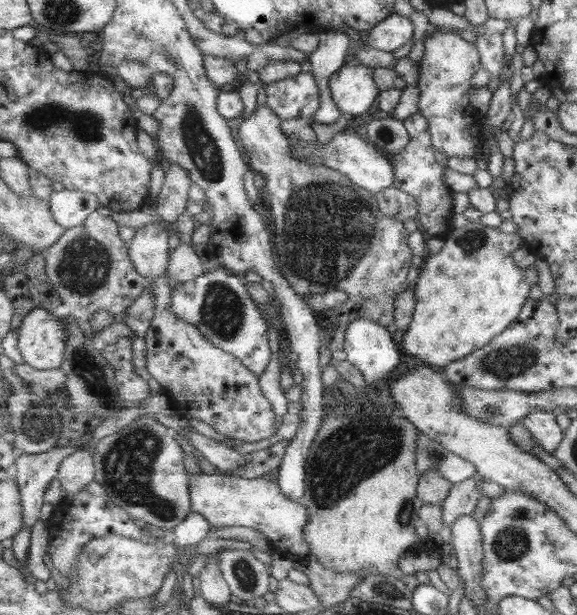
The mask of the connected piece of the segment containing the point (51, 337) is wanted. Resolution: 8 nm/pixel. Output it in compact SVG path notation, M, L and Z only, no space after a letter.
M35 307L22 321L18 333L18 349L25 364L35 369L57 369L65 361L68 351L68 325L63 310L49 310L47 307Z

